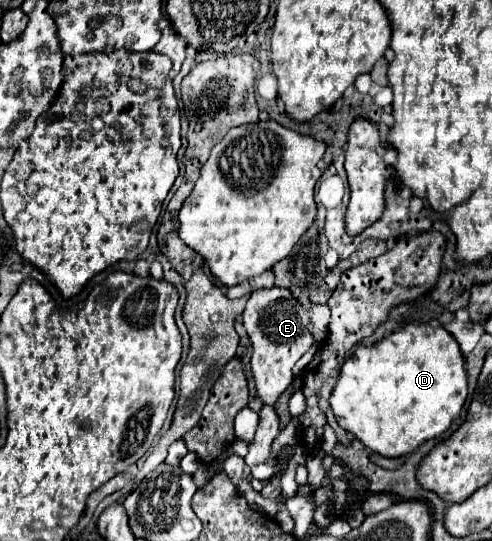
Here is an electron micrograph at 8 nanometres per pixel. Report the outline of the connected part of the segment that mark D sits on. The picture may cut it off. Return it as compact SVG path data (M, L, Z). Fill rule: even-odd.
M411 322L373 346L359 346L343 364L337 386L331 394L331 408L339 426L361 440L369 450L399 458L415 452L425 440L441 436L461 414L467 400L465 358L457 340L435 322Z

